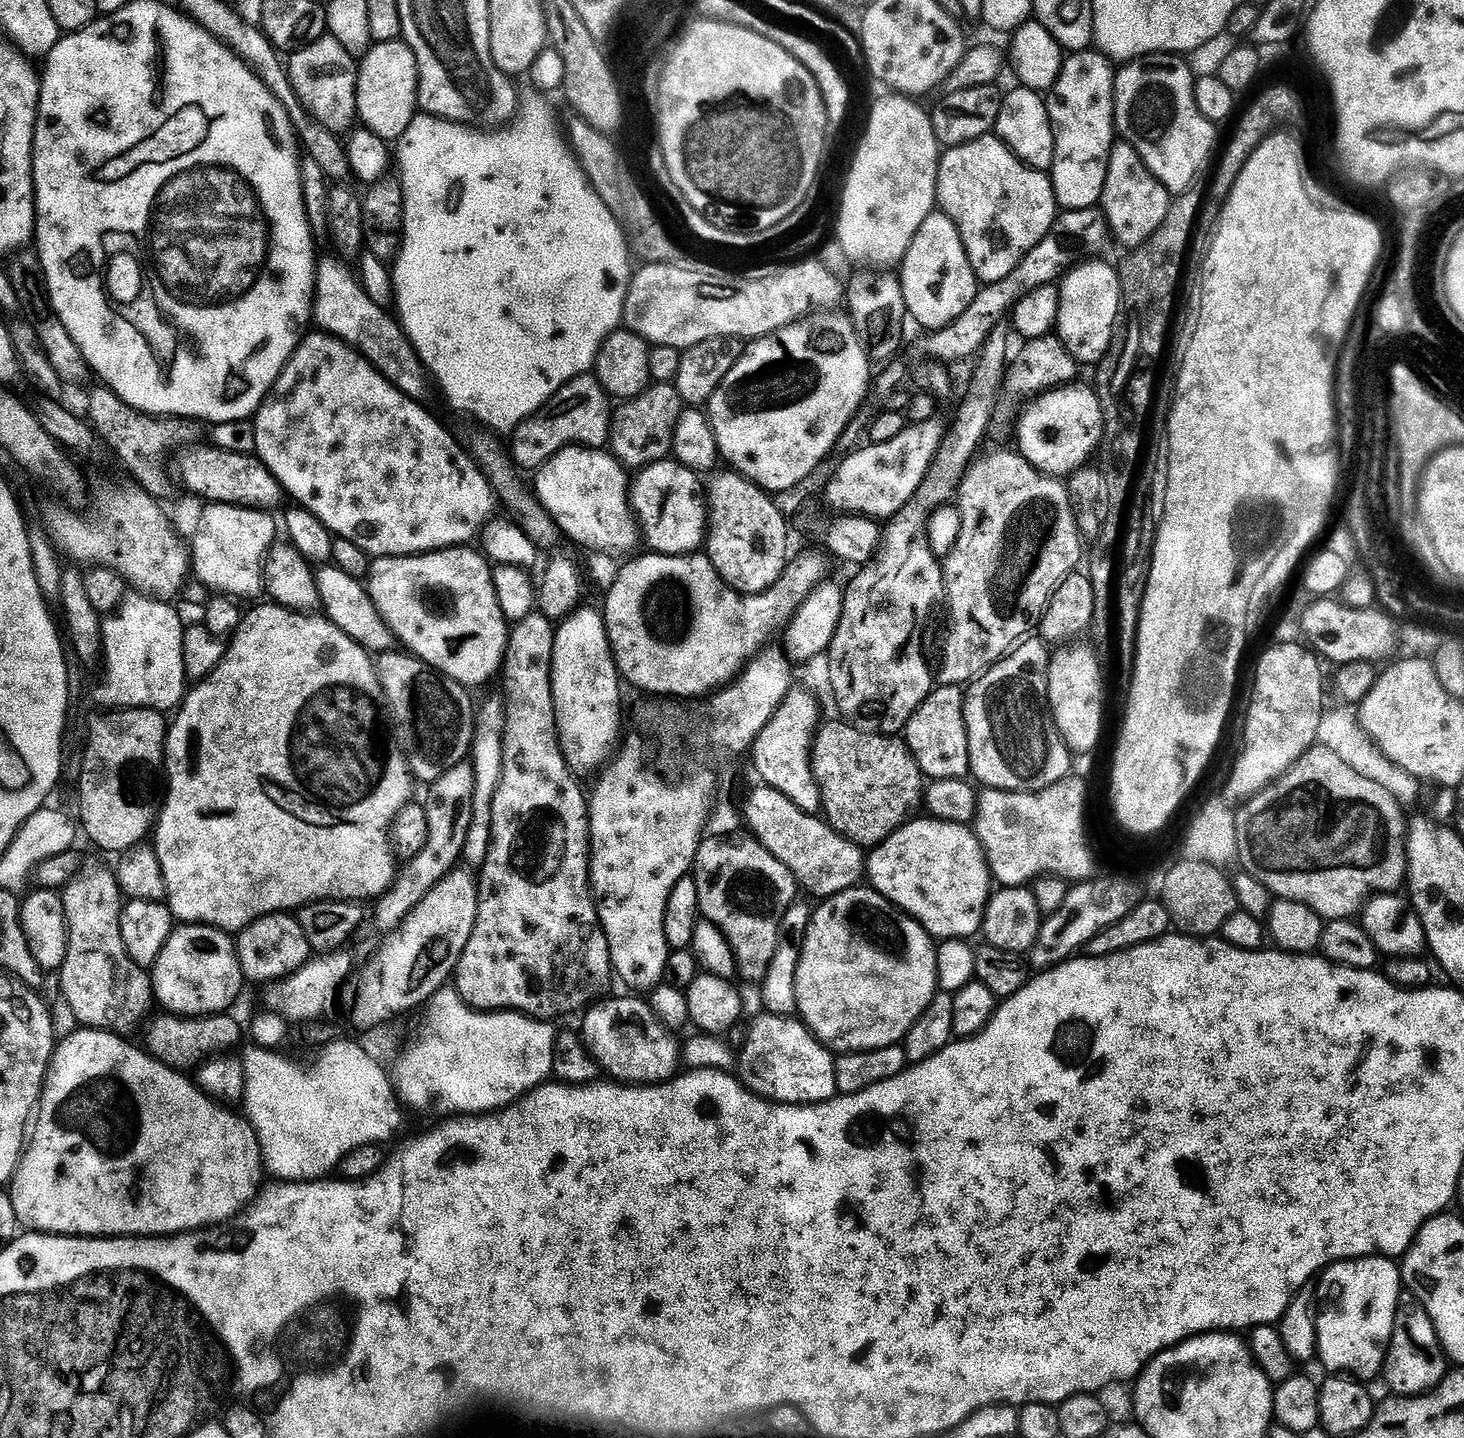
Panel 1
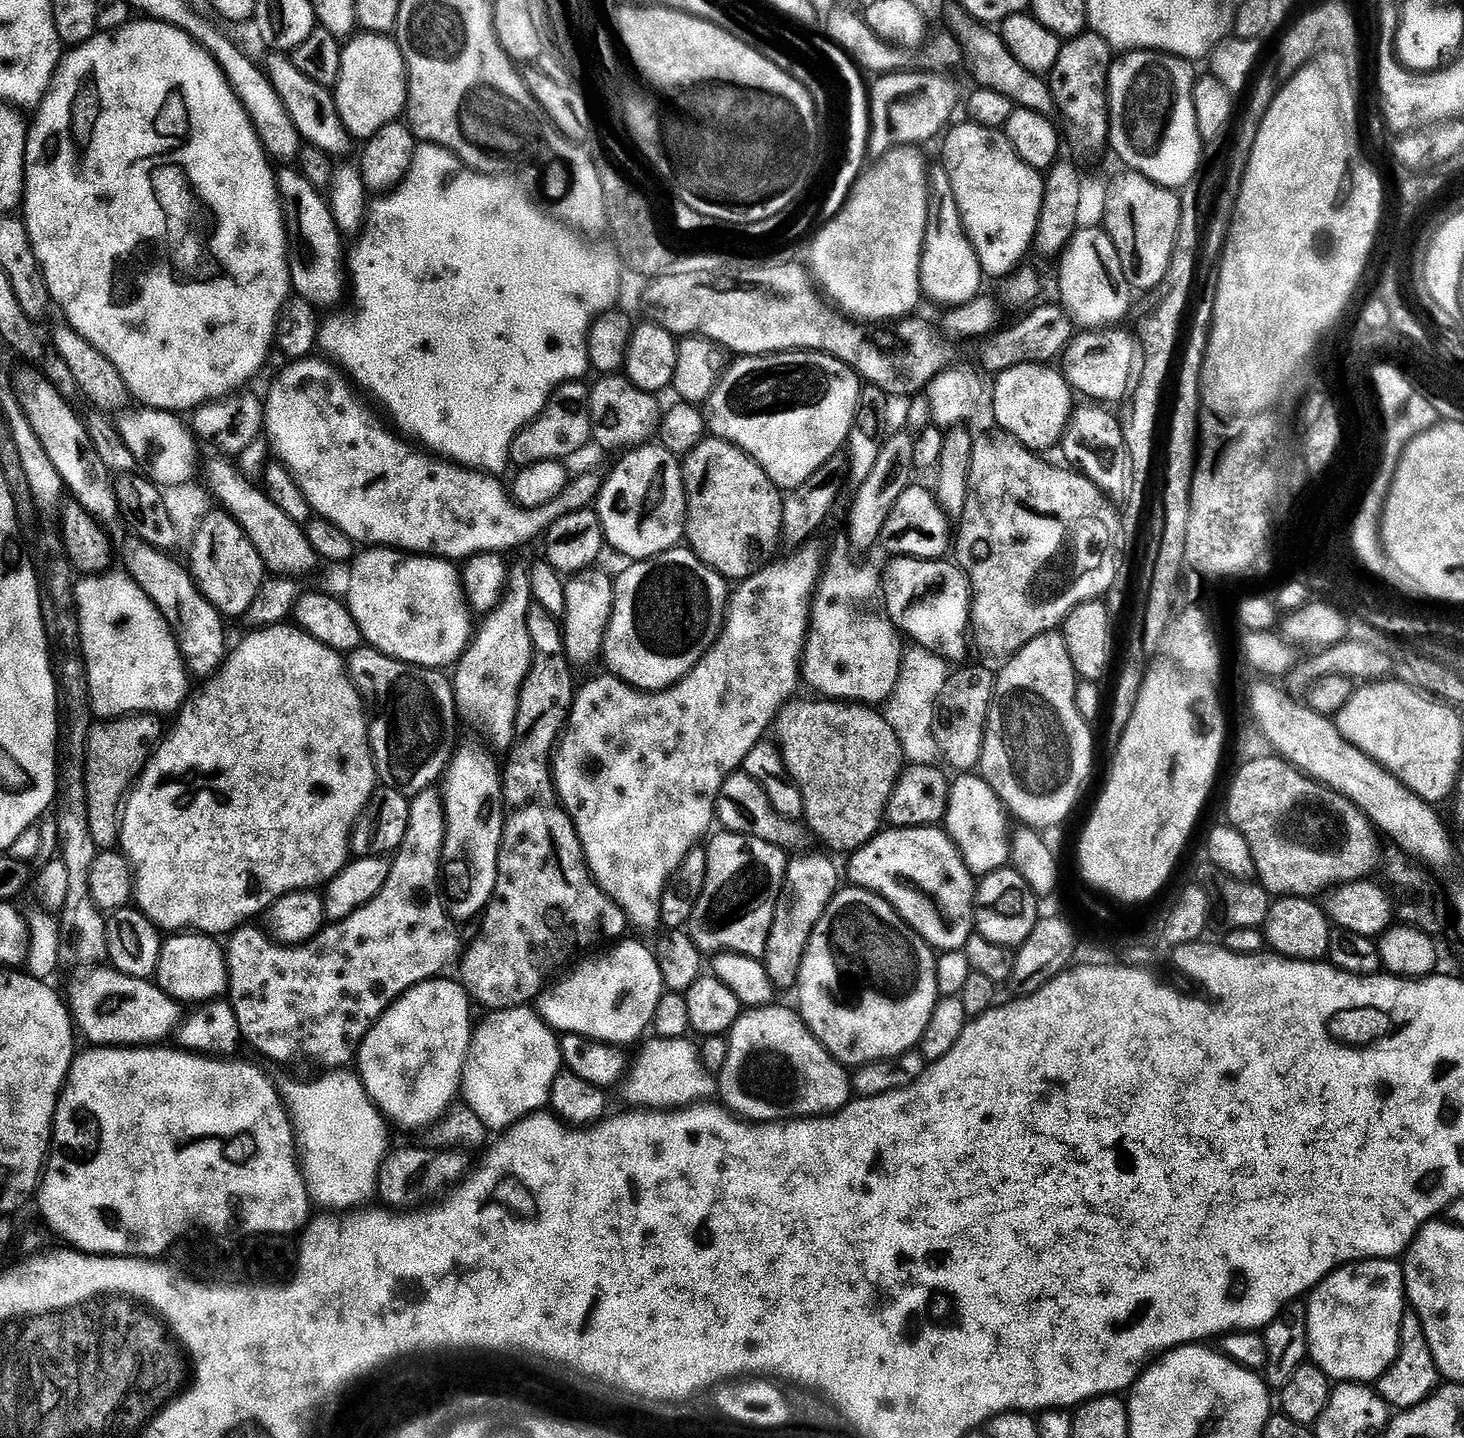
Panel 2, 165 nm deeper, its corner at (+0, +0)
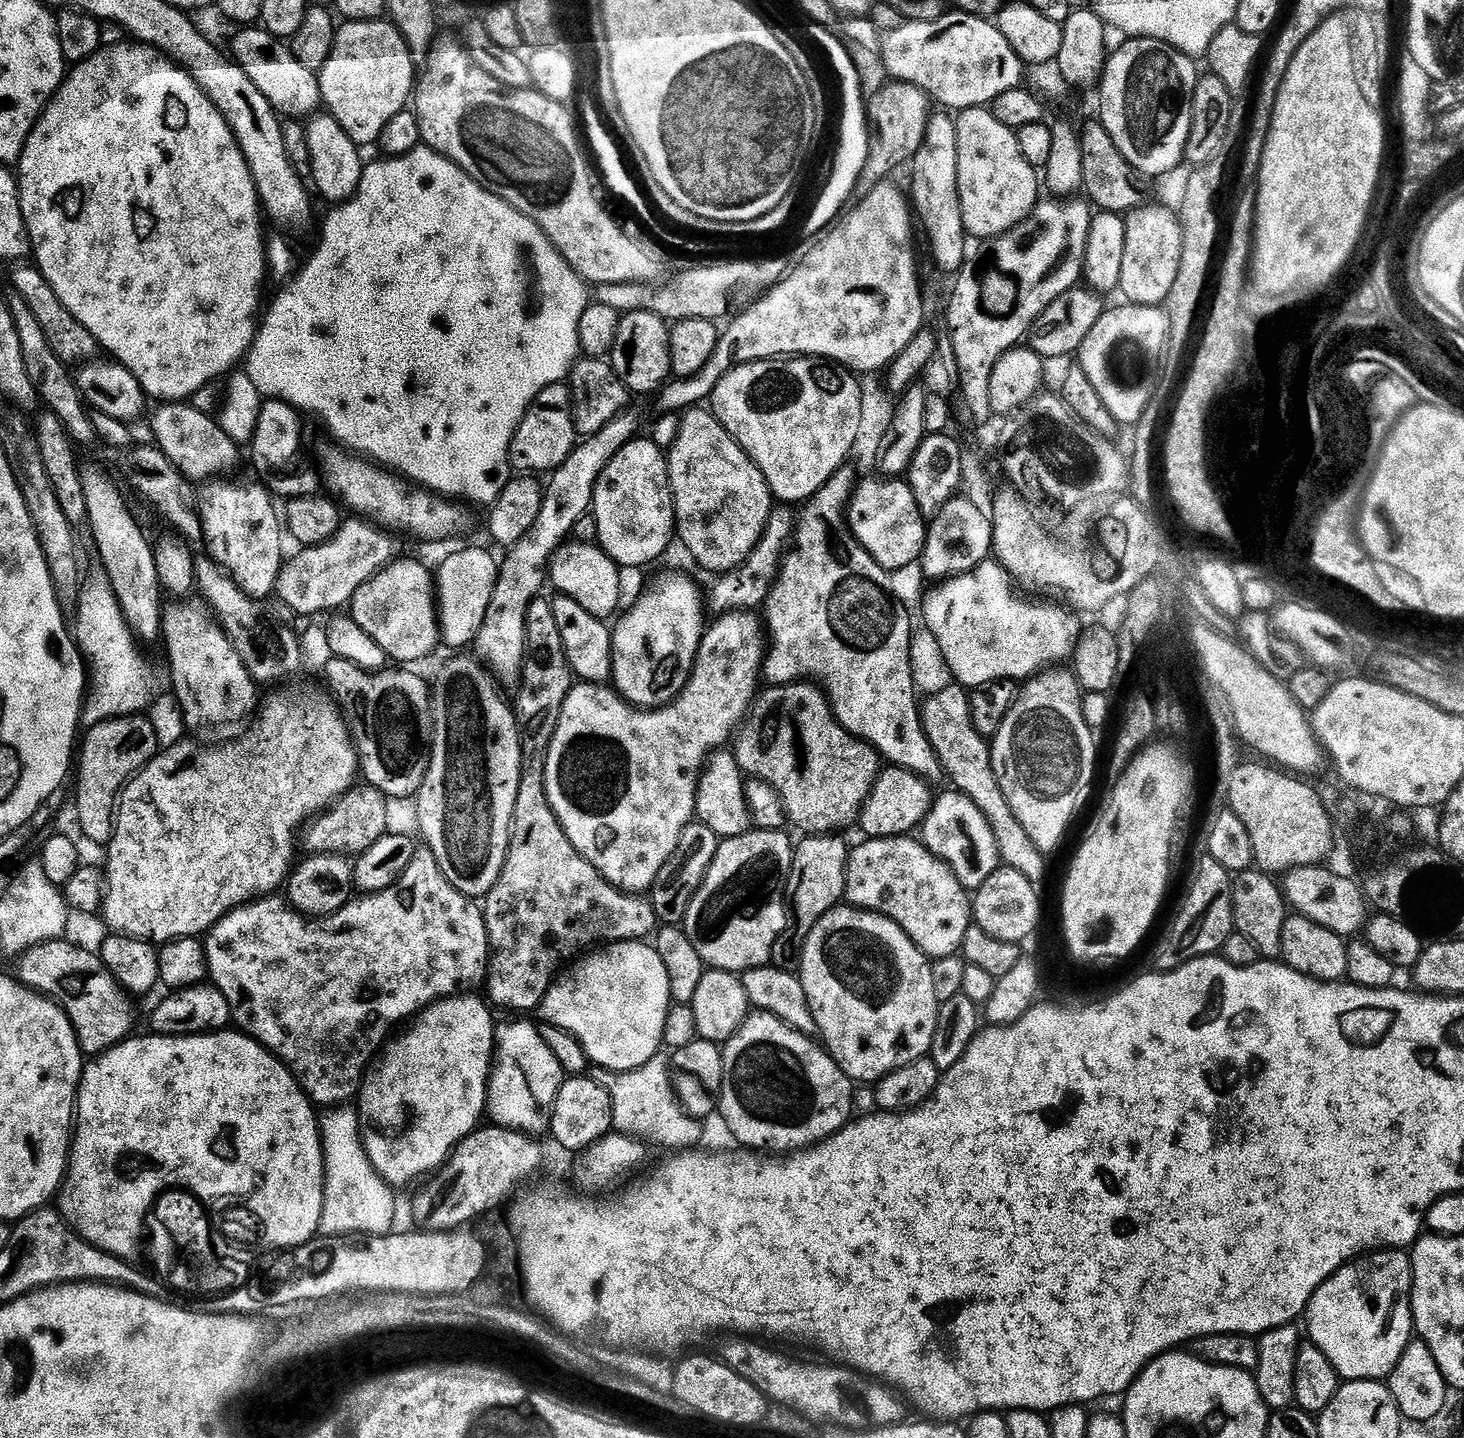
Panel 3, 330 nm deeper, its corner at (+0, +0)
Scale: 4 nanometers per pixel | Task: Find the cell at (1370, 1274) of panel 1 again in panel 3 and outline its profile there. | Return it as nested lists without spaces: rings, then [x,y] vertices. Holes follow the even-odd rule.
[[[1377,1250],[1349,1260],[1312,1295],[1306,1309],[1307,1320],[1307,1339],[1316,1344],[1318,1350],[1326,1354],[1326,1358],[1330,1358],[1341,1381],[1387,1381],[1394,1366],[1398,1366],[1398,1358],[1402,1358],[1406,1346],[1414,1336],[1411,1255],[1404,1250]]]

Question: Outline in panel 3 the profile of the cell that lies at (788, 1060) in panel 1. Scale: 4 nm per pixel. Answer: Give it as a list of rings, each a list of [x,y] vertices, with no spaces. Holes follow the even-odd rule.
[[[756,1010],[723,1045],[724,1073],[718,1093],[718,1112],[724,1115],[724,1124],[740,1143],[737,1145],[748,1150],[765,1148],[763,1151],[768,1154],[791,1154],[828,1140],[849,1123],[853,1115],[853,1081],[819,1043],[811,1044],[808,1040],[811,1039],[805,1033],[791,1028],[785,1020]]]

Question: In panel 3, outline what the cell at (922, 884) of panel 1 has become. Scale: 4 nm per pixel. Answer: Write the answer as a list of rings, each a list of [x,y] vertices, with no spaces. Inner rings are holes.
[[[911,835],[881,836],[868,838],[857,848],[851,849],[848,857],[848,877],[844,883],[849,905],[867,908],[870,912],[882,912],[889,916],[924,951],[929,958],[955,956],[960,952],[962,938],[973,923],[969,889],[963,888],[950,866],[931,853],[919,839]]]

